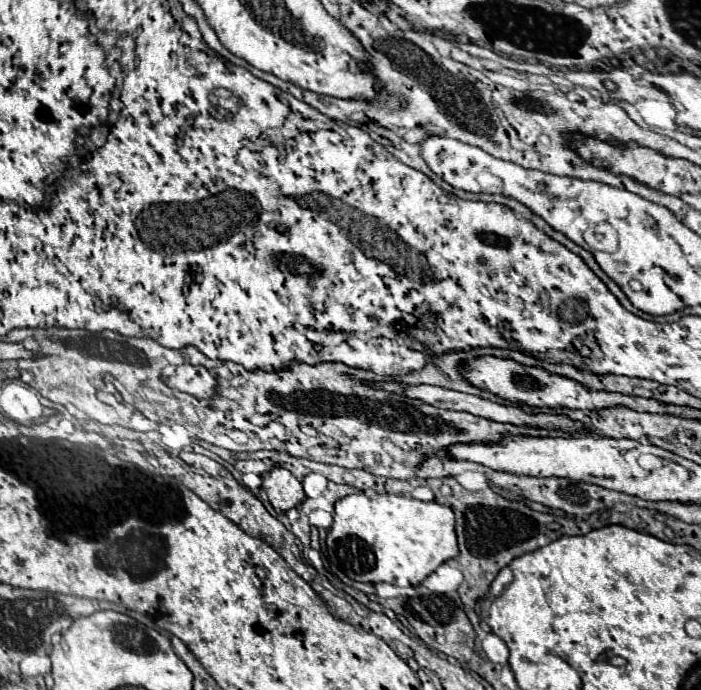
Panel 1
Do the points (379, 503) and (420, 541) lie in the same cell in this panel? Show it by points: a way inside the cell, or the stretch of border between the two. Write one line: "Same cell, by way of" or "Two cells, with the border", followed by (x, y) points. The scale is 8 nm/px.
Same cell, by way of (410, 520), (418, 538)

